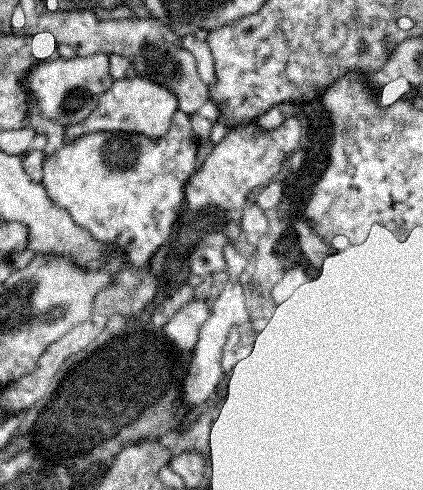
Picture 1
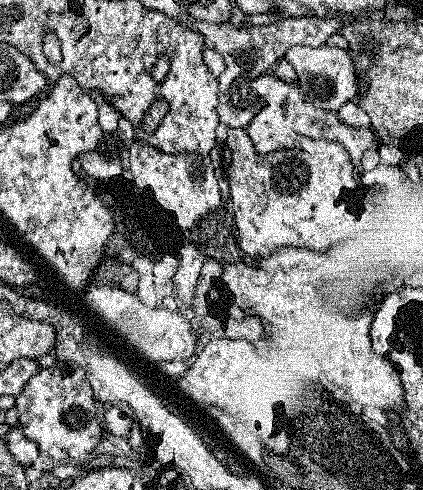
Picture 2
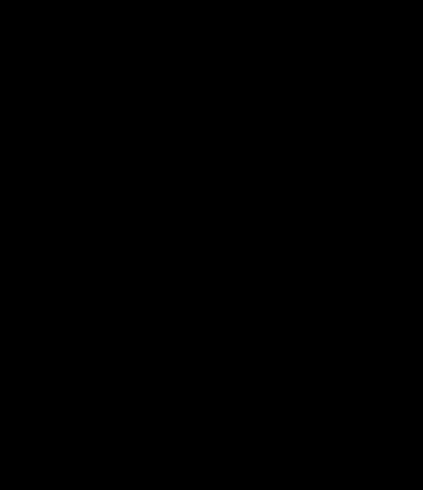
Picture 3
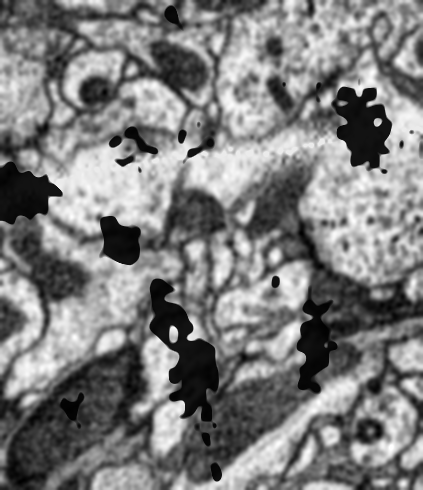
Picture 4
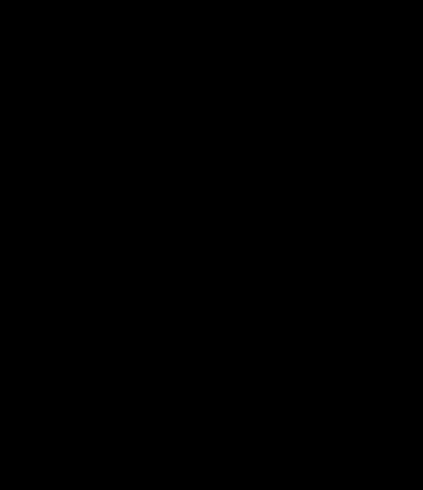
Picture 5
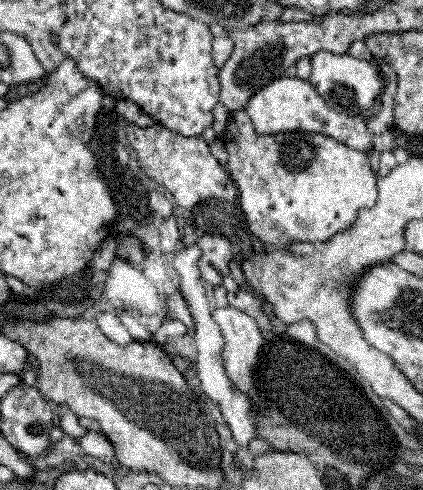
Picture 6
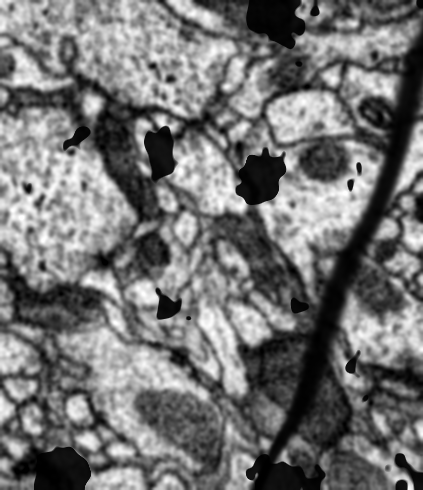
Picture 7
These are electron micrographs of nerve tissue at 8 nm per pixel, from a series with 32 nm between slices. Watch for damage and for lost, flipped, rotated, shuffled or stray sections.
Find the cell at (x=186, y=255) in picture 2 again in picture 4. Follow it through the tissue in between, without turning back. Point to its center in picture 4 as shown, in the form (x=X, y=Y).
(x=222, y=258)

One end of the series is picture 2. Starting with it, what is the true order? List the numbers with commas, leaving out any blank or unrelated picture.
2, 4, 6, 1, 7

